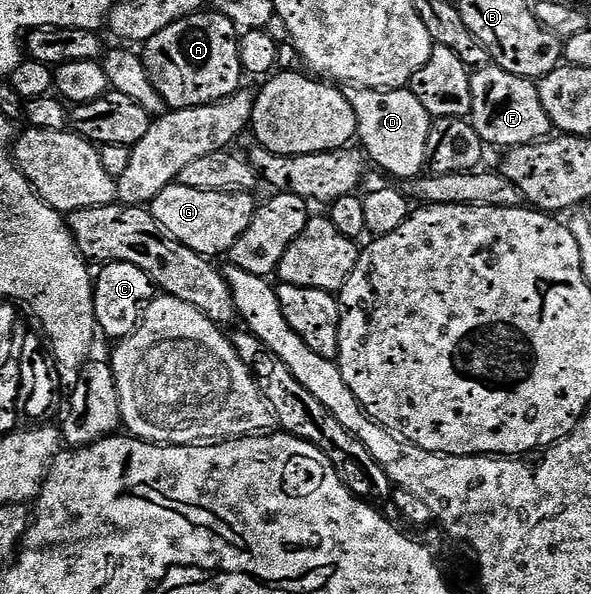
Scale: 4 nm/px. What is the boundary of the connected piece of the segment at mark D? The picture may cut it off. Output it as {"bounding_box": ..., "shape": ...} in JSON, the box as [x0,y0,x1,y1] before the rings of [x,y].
{"bounding_box":[347,86,434,181],"shape":[[[353,86],[348,89],[347,95],[357,119],[356,139],[366,157],[372,163],[374,160],[387,175],[394,176],[397,180],[416,181],[427,168],[429,154],[427,142],[429,141],[429,132],[434,126],[434,121],[431,119],[429,111],[423,106],[423,102],[419,102],[419,98],[415,98],[415,94],[408,87],[358,88]]]}

